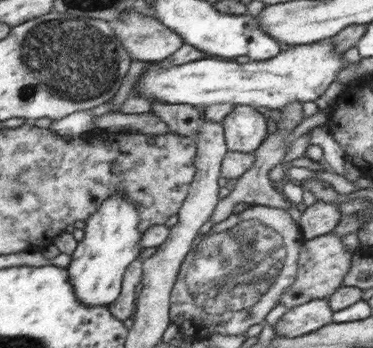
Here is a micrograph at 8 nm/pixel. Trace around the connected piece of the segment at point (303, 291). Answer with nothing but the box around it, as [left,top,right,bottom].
[279,233,351,309]

